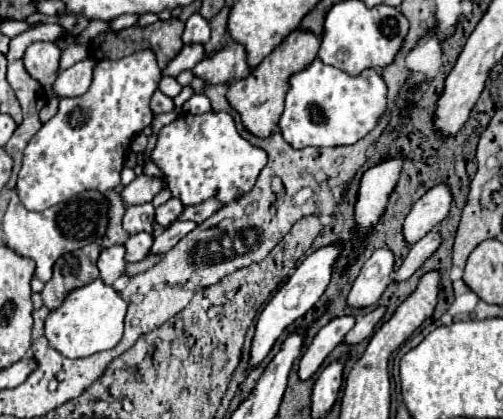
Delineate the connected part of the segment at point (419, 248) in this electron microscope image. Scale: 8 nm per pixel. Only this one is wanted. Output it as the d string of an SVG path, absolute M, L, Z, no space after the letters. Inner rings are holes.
M428 232L422 240L418 240L414 246L410 246L410 252L404 258L402 266L394 272L392 282L404 282L404 280L408 280L424 264L424 260L428 256L432 256L432 252L438 246L440 246L440 234L436 234L436 232Z

